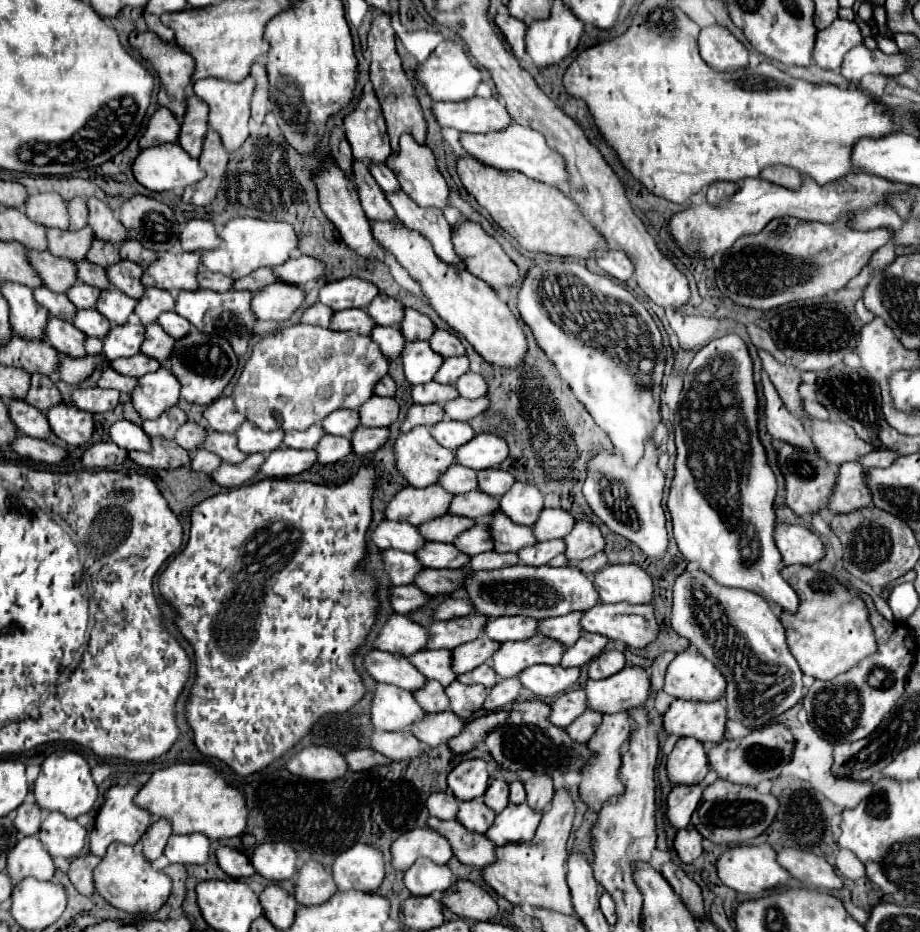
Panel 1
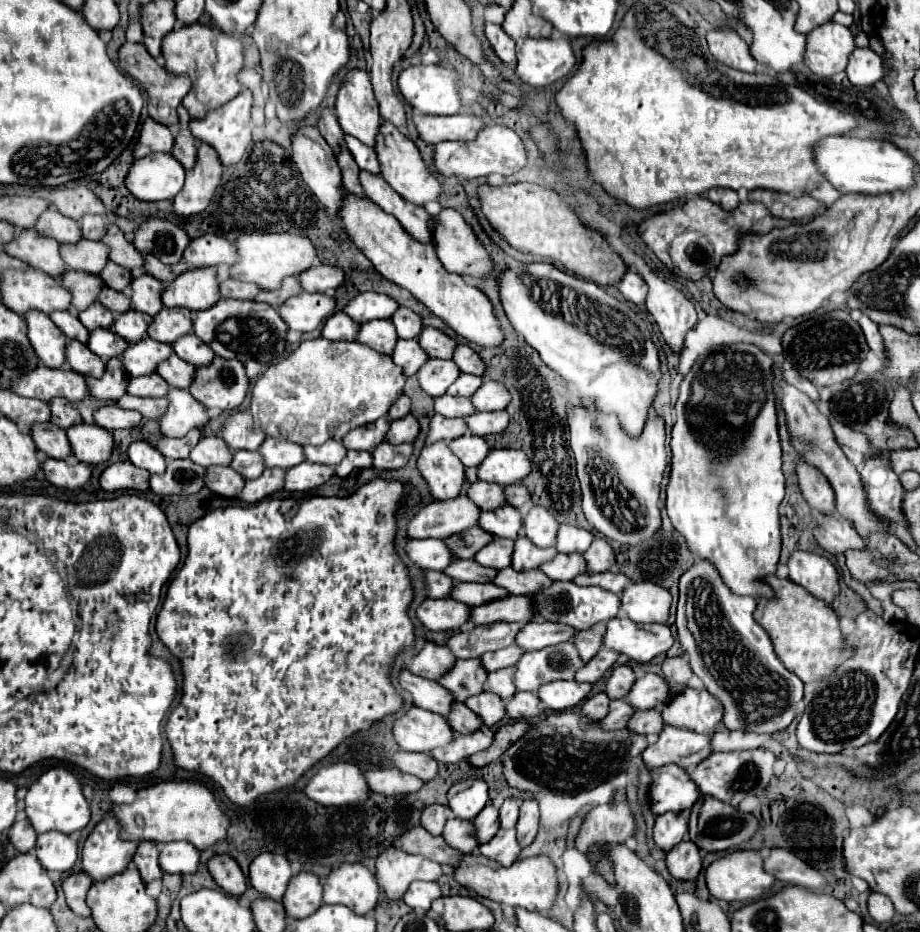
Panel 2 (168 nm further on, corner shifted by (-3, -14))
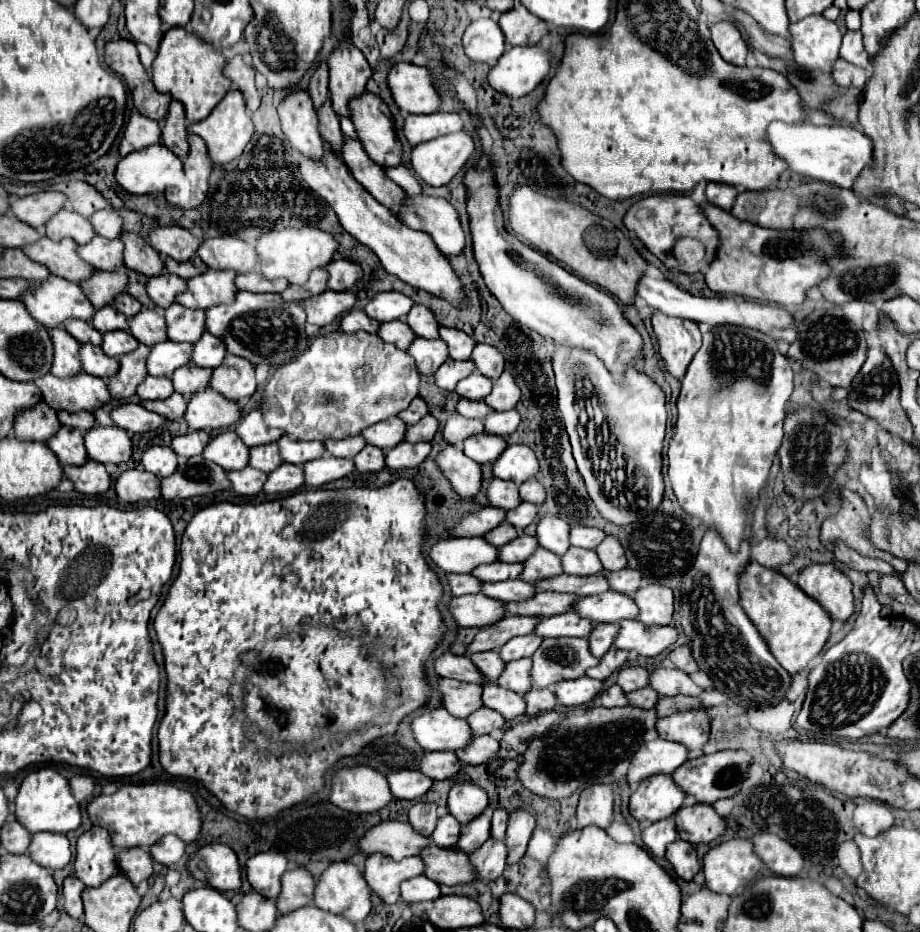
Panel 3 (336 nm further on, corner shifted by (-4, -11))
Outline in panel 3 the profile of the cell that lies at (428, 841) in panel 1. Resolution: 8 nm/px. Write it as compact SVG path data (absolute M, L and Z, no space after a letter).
M373 853L365 861L365 879L369 887L385 901L397 903L401 897L399 883L417 875L423 875L425 863L421 857L407 857L395 863L389 855Z

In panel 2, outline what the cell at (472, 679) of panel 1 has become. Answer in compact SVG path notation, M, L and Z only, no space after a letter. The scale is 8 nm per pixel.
M504 668L504 670L490 672L488 674L488 680L484 684L484 690L498 694L504 702L510 700L514 696L514 692L516 692L516 686L514 686L514 670L512 668Z

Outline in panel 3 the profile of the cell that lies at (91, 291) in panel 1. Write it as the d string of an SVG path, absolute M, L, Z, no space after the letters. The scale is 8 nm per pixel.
M107 305L107 307L101 307L95 311L91 325L97 331L107 333L107 331L115 331L115 329L127 329L127 319L115 307Z

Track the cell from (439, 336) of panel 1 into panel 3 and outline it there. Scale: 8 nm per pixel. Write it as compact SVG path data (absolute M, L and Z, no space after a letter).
M477 345L471 353L471 361L475 363L477 371L483 373L489 379L497 379L503 373L503 355L499 355L499 351L491 345Z

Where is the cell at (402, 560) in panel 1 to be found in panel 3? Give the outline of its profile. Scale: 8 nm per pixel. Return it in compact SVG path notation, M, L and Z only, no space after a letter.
M447 573L447 581L451 585L453 595L465 595L465 593L479 593L479 583L473 575L455 575L455 573Z

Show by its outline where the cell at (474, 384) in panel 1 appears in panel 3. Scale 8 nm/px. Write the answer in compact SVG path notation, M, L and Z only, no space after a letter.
M503 371L503 375L493 381L493 389L483 401L495 411L509 411L517 405L519 395L521 391L515 385L515 379L507 371Z

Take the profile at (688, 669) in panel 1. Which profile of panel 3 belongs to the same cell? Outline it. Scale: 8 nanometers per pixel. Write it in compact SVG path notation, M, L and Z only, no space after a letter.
M695 707L667 715L657 721L657 731L661 739L683 743L687 749L701 749L711 731L711 719L707 709Z

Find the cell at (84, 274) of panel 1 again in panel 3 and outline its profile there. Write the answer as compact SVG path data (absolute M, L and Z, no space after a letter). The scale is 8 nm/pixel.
M119 293L119 295L113 299L113 307L115 307L117 311L121 311L121 313L129 319L131 315L139 313L141 303L139 303L137 299L133 299L131 295L127 295L127 293Z

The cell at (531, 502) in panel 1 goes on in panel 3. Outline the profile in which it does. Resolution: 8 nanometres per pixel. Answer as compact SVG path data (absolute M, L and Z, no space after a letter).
M543 515L537 523L535 539L541 547L563 555L569 549L569 525L555 515Z

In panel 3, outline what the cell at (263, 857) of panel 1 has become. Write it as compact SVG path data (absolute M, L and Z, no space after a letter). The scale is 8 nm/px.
M277 851L257 853L247 861L247 879L255 891L277 899L281 893L281 875L287 871L287 857Z

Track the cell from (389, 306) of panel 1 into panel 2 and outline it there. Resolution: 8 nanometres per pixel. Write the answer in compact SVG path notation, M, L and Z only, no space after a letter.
M398 308L396 314L392 316L392 322L396 326L396 332L400 338L418 338L418 334L422 332L422 318L412 312L410 308Z

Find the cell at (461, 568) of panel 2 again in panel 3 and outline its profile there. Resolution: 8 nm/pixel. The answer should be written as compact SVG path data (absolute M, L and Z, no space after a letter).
M495 561L495 563L479 565L479 567L475 567L471 573L473 573L473 577L477 577L479 581L493 581L493 583L495 583L495 581L517 579L517 577L519 577L519 571L521 571L521 563L511 565L511 563Z

